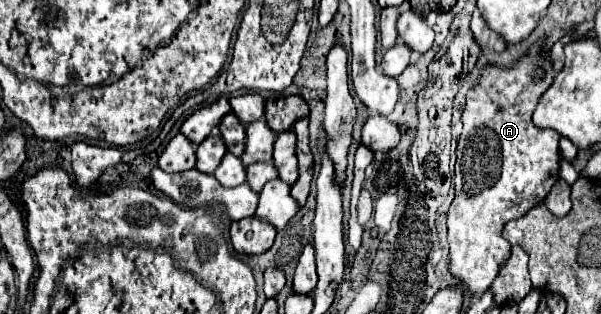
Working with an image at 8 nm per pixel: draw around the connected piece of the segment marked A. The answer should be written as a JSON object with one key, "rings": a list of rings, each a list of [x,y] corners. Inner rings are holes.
{"rings":[[[538,41],[512,67],[498,67],[490,63],[484,65],[476,83],[466,93],[466,107],[462,113],[464,129],[456,147],[456,197],[448,211],[448,243],[450,271],[454,277],[462,279],[472,293],[484,293],[510,257],[510,243],[502,237],[504,225],[510,219],[524,217],[532,207],[540,205],[554,183],[560,179],[560,137],[554,131],[538,129],[532,123],[532,111],[536,109],[546,89],[552,85],[554,77],[556,71],[552,67],[550,51],[546,51],[544,43]]]}

